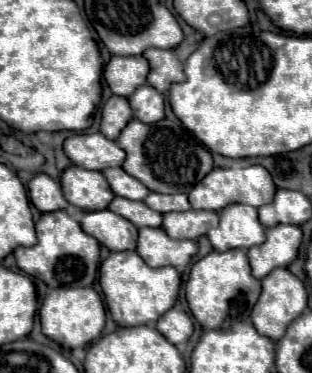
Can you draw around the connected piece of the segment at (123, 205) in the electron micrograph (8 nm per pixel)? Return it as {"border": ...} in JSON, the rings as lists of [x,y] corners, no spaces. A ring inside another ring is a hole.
{"border":[[[114,197],[114,201],[110,203],[108,209],[126,217],[128,221],[132,221],[138,229],[162,225],[162,215],[158,211],[150,209],[144,201],[130,201],[130,199],[124,199],[124,197]]]}

